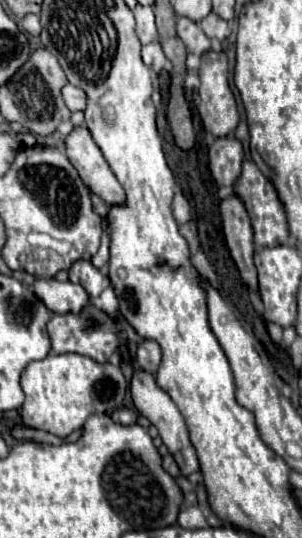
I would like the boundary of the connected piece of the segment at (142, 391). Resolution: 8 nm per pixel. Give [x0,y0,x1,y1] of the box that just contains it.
[130,371,200,477]

